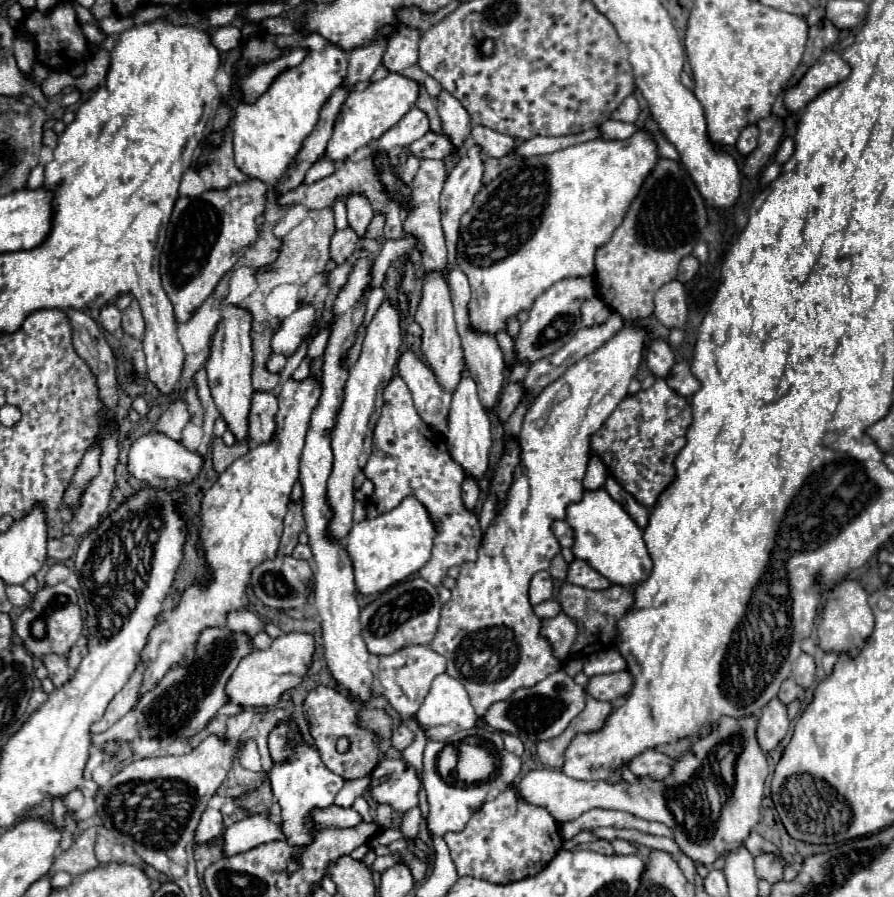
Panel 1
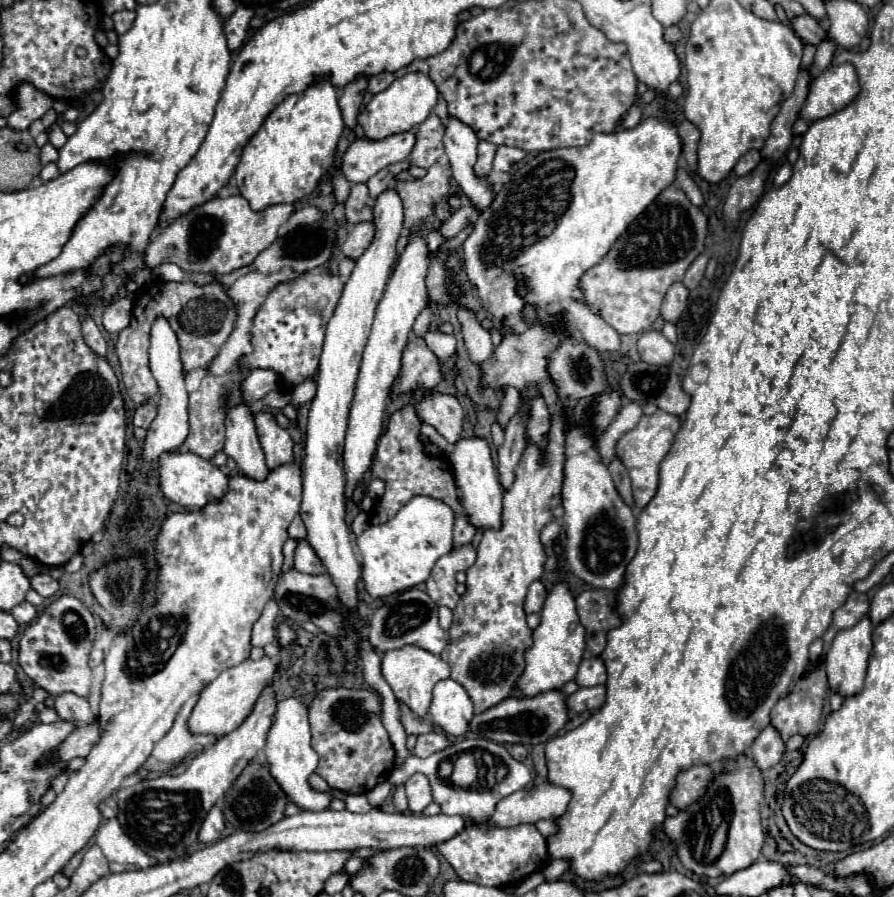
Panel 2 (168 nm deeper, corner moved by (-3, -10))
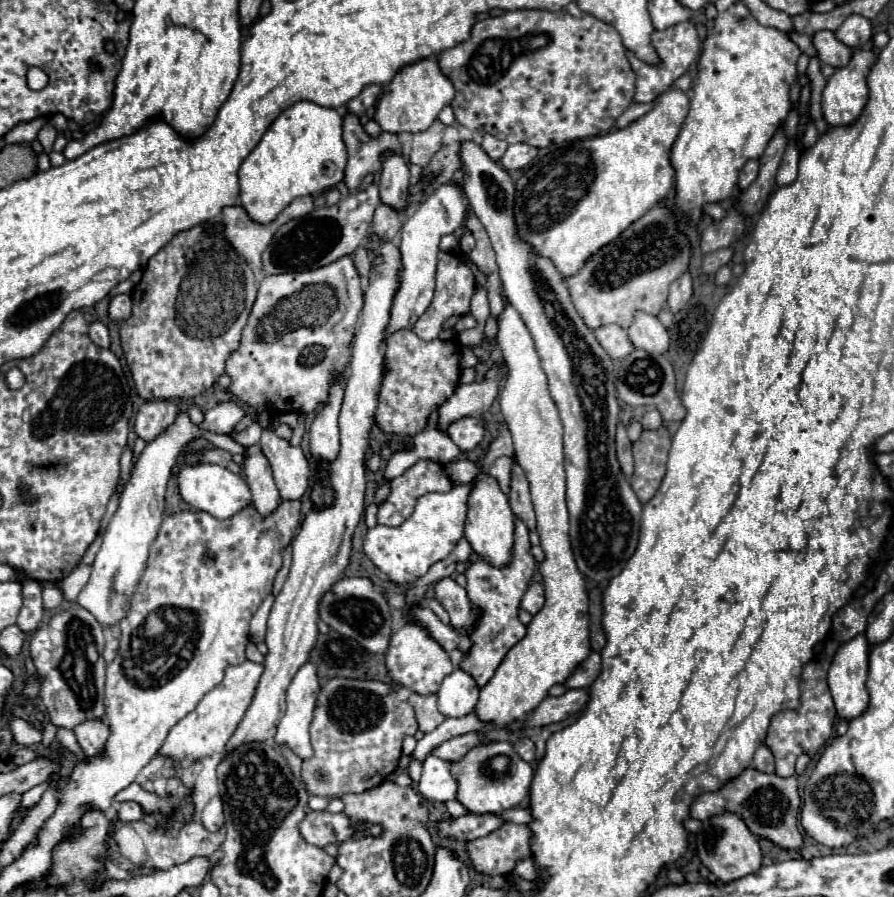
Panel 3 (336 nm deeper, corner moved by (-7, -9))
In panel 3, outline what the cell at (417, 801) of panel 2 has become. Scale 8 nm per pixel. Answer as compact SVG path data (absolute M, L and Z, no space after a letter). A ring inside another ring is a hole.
M430 755L424 761L418 791L428 801L448 801L456 795L456 781L450 775L450 761Z

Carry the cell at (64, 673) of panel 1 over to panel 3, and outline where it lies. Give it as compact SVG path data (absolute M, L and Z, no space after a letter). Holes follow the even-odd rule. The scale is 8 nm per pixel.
M86 719L86 723L80 723L74 727L76 739L86 755L98 755L108 739L108 727L102 719Z

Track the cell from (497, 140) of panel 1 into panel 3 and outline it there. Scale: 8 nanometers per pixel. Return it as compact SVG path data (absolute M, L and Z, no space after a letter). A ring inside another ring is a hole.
M516 143L516 145L508 145L506 153L502 155L500 163L504 169L512 171L512 169L522 169L524 165L528 165L534 157L536 157L538 149L530 147L526 143Z

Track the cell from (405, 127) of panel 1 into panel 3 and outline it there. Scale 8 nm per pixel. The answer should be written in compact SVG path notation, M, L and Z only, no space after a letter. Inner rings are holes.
M346 113L346 147L348 147L348 165L346 165L346 185L354 193L360 181L368 173L378 173L382 169L382 153L386 151L402 151L398 137L382 139L370 137L364 127L360 125L358 115Z

